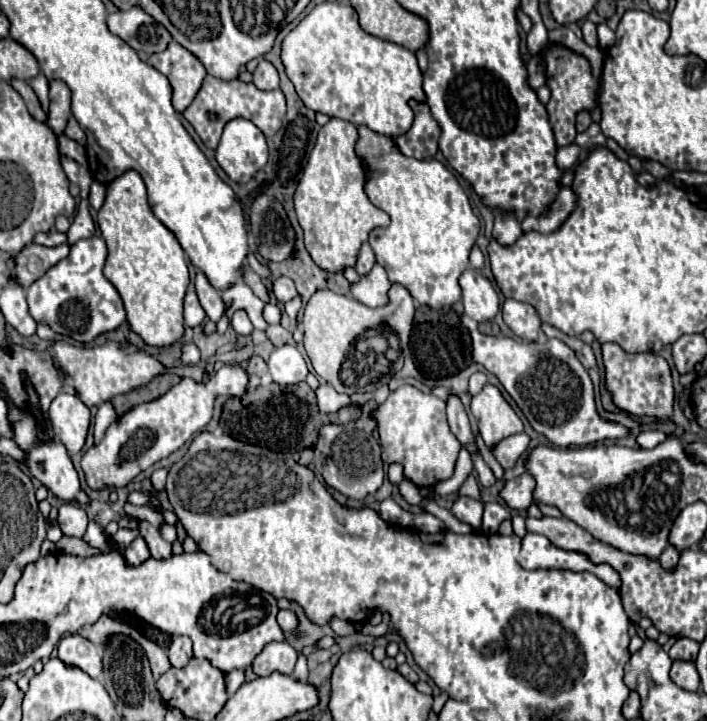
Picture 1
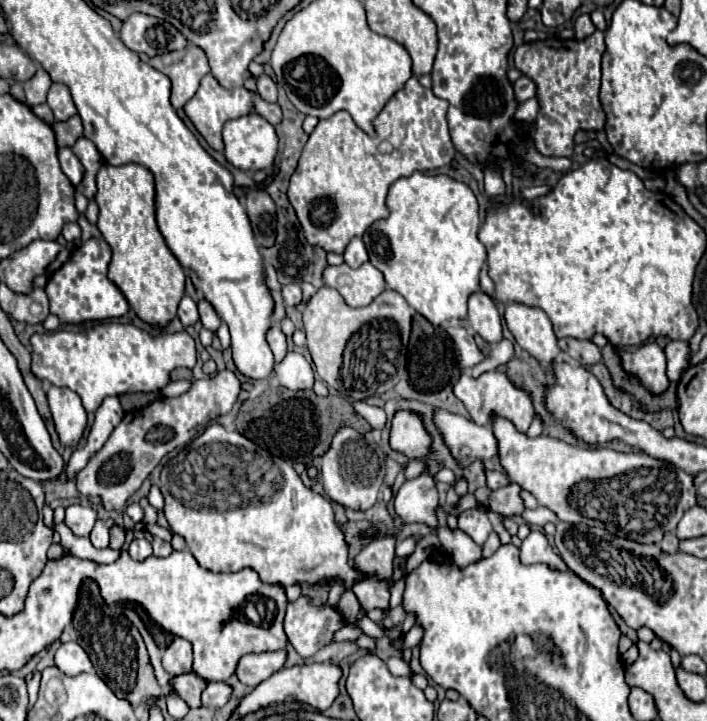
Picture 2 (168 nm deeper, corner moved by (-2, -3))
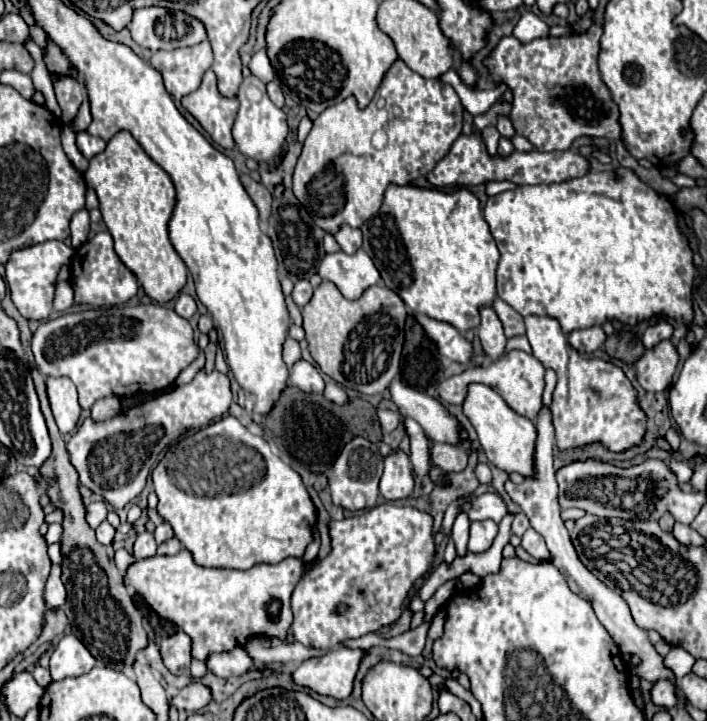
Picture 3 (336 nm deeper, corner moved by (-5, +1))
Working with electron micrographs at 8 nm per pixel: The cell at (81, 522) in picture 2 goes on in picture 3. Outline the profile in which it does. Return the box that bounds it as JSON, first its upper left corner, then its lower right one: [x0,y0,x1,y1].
[86,502,108,528]

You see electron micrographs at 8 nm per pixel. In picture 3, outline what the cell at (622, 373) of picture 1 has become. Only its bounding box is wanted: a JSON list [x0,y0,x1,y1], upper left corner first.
[642,318,672,348]

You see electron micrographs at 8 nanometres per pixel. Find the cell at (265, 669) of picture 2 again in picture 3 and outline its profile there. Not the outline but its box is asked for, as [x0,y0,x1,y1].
[206,646,254,678]

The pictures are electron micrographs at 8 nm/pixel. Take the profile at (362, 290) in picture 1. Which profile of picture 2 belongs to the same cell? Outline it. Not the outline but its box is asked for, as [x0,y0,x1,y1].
[323,262,387,306]

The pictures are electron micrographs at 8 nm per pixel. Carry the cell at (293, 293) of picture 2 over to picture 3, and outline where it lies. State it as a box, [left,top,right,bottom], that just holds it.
[292,280,312,308]

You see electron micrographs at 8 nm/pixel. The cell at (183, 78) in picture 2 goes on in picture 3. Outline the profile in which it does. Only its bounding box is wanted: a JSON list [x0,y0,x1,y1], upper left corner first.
[150,40,212,100]

